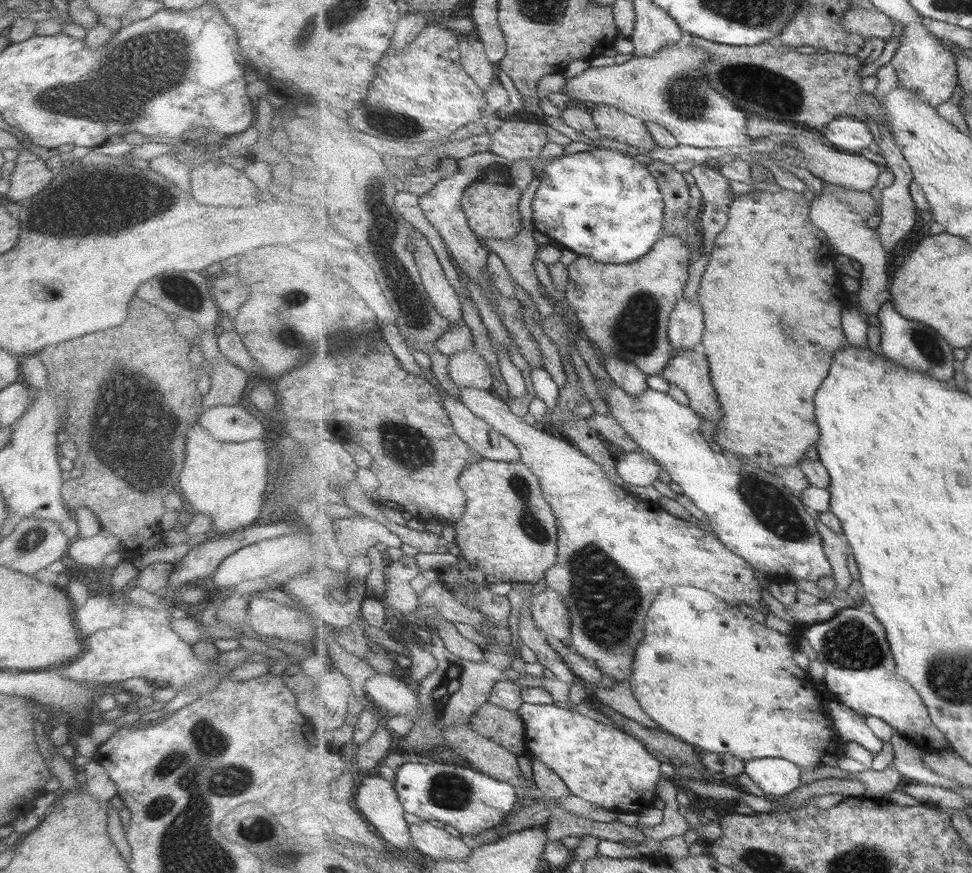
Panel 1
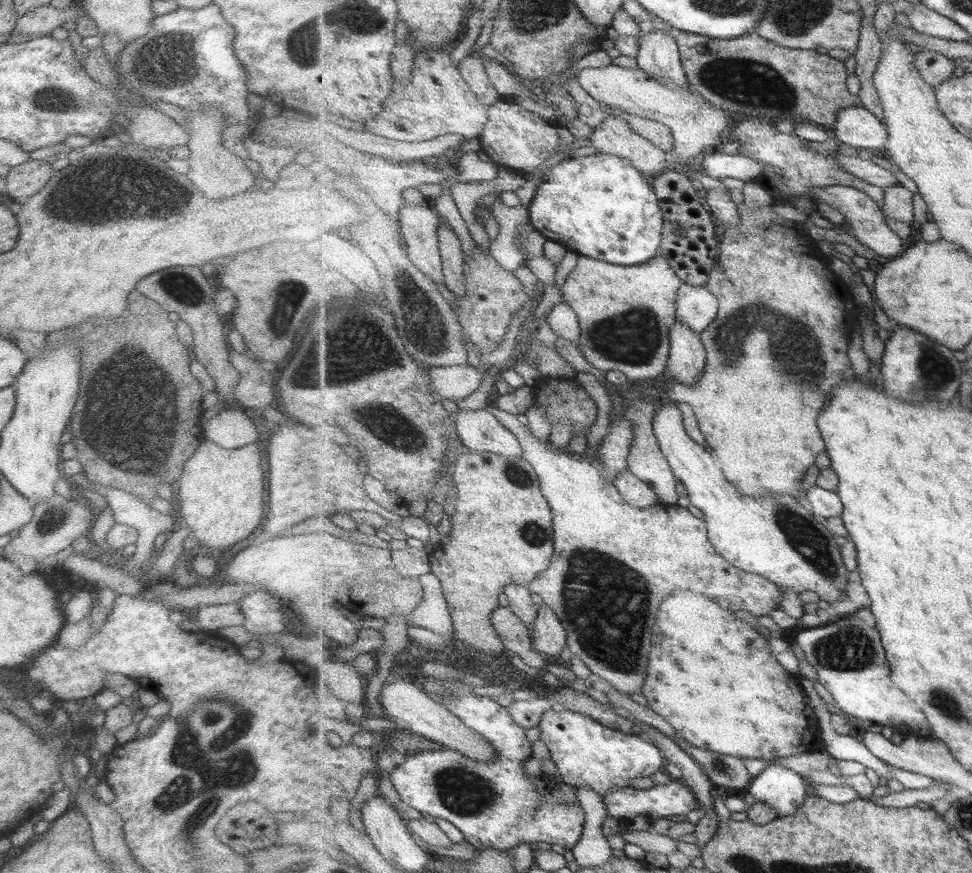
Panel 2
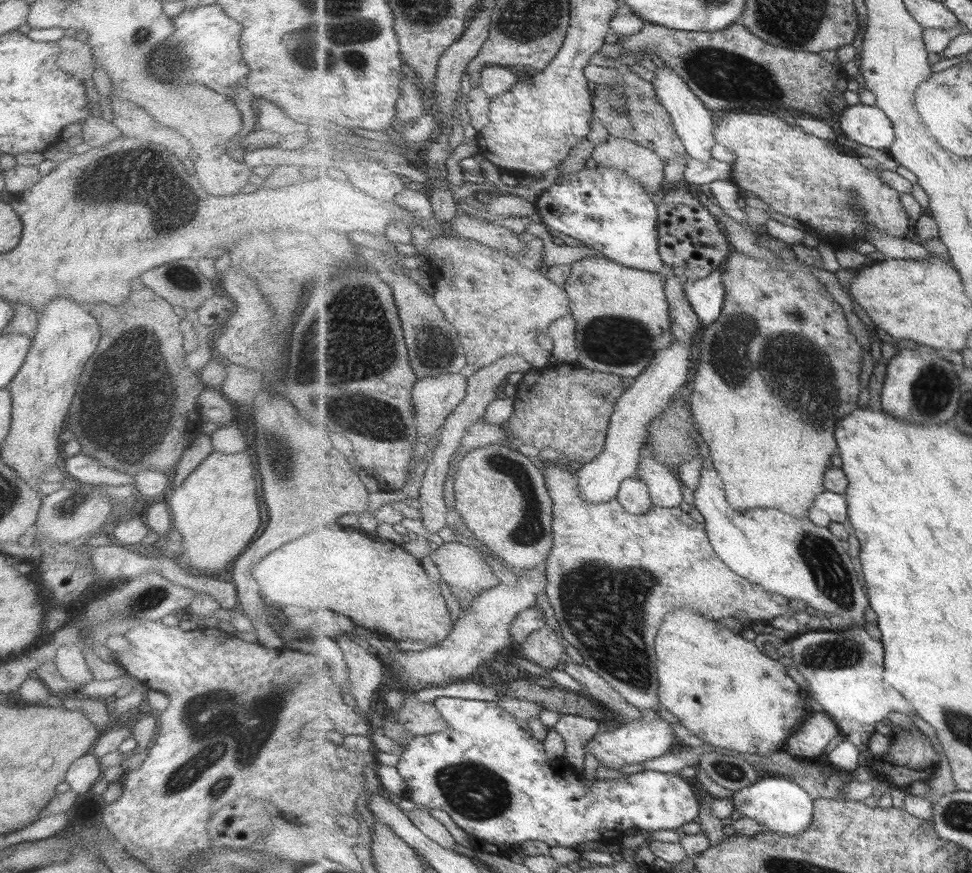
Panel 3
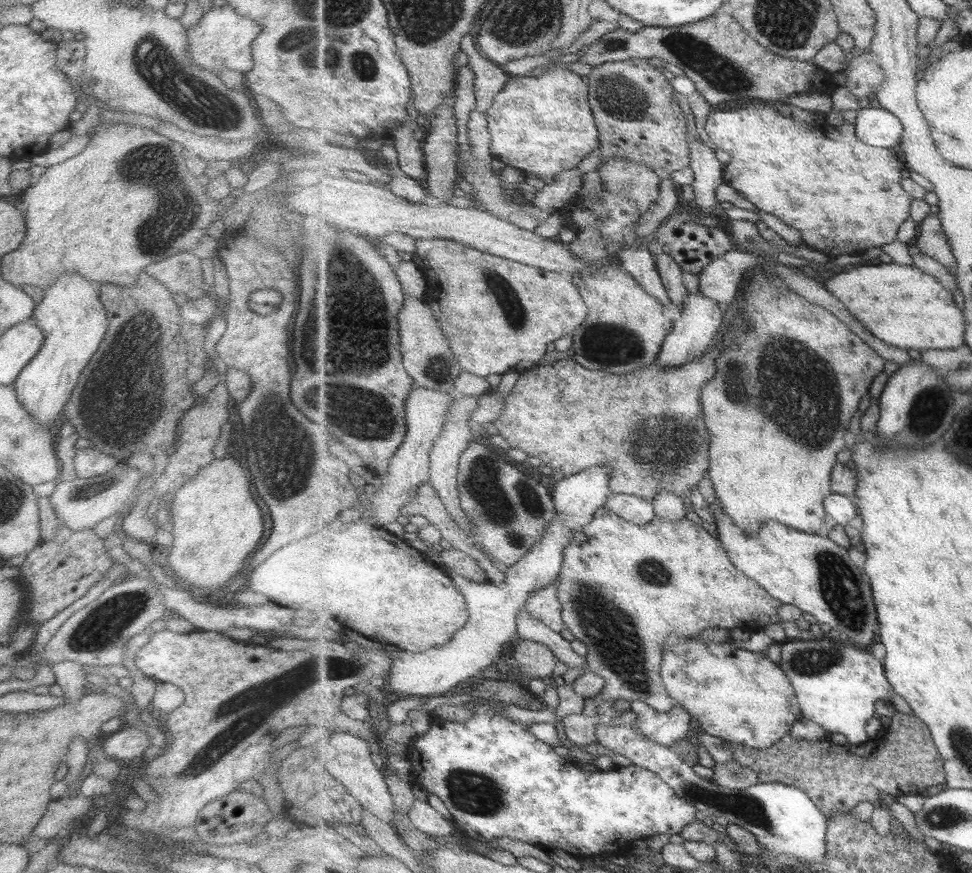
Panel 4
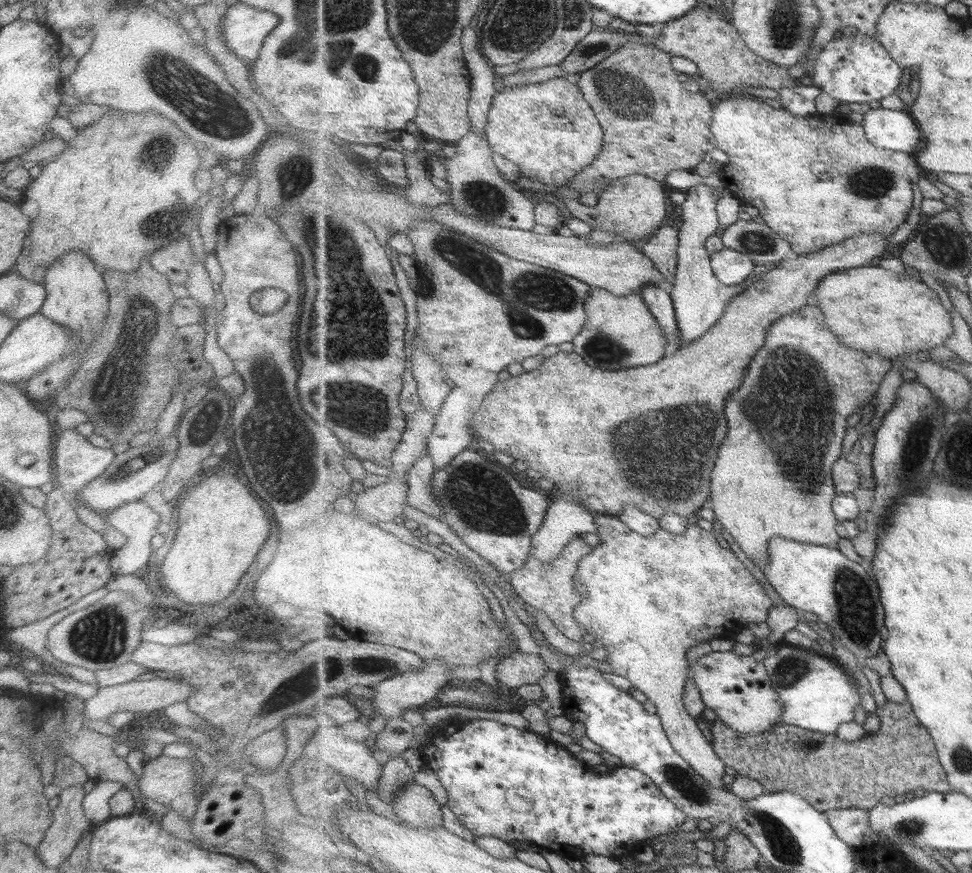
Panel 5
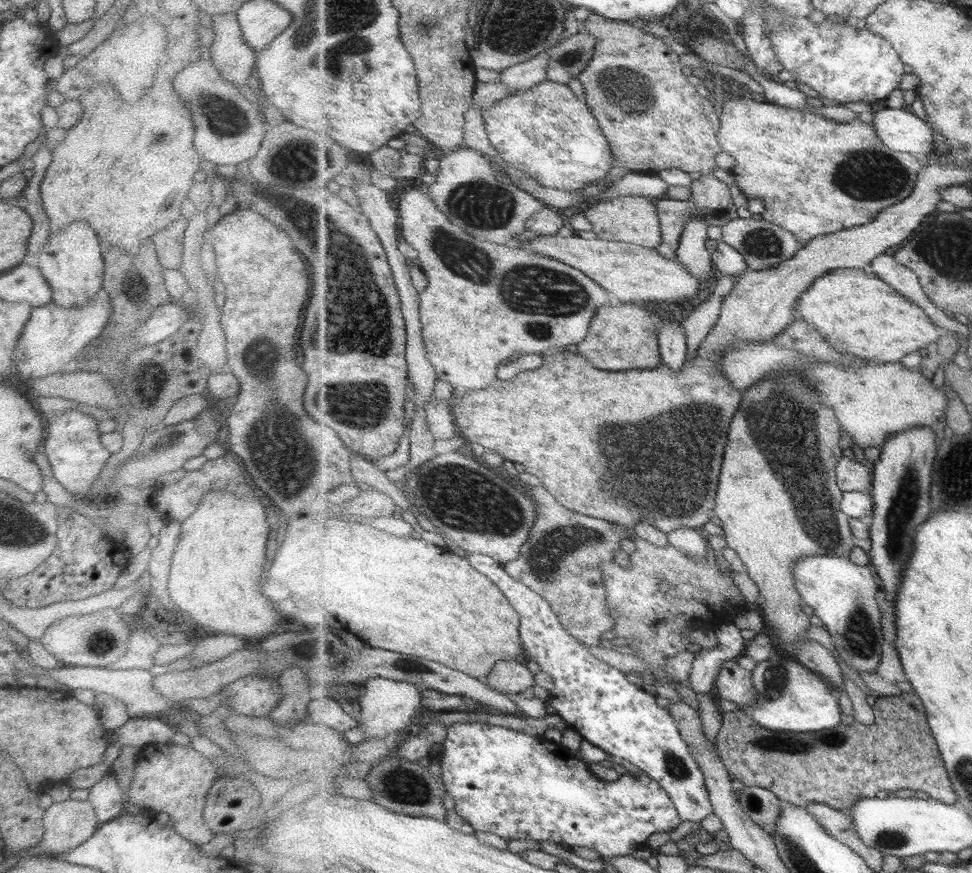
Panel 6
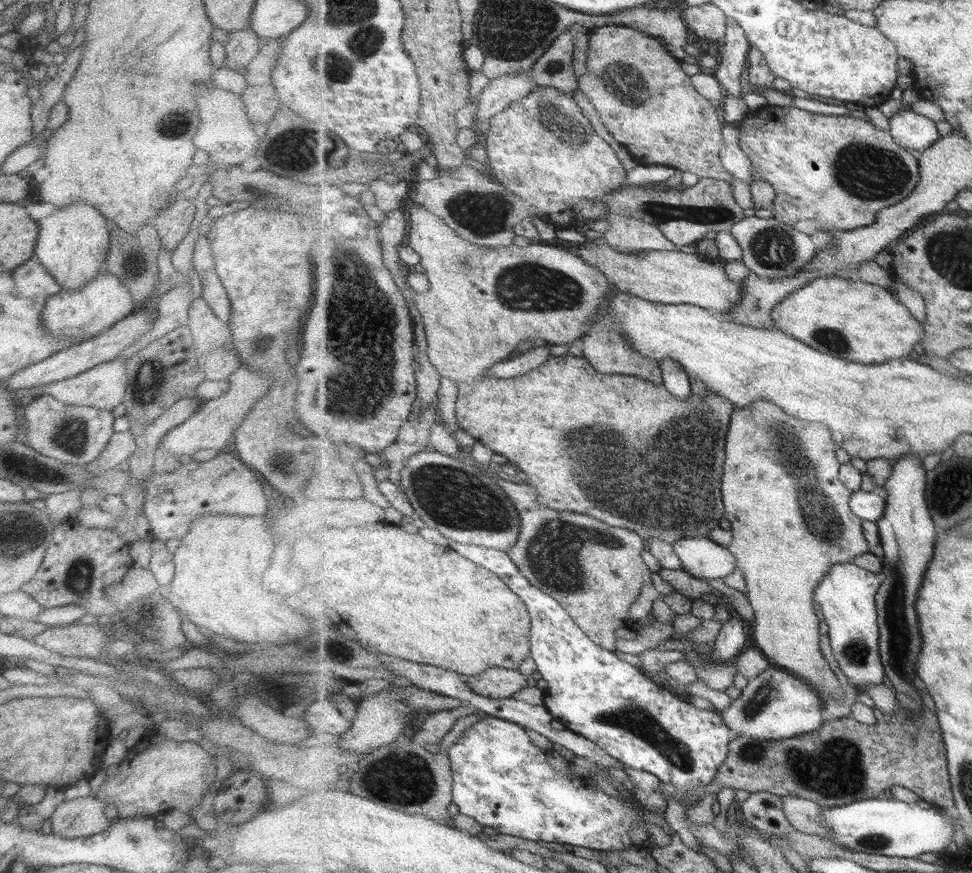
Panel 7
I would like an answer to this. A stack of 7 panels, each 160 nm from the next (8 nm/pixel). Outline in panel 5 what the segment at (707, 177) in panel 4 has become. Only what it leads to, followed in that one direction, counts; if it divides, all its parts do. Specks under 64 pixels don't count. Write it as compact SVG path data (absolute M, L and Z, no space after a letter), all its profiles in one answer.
M698 184L686 193L687 197L680 206L682 218L679 223L680 244L676 283L670 288L676 310L678 329L680 330L680 342L685 345L705 336L719 322L719 319L726 312L727 305L736 296L739 296L754 284L757 277L761 277L782 262L769 262L767 265L756 264L753 275L739 286L730 287L723 284L713 270L712 255L706 249L707 239L720 228L718 215L720 193L717 193L713 187L707 186L707 184Z

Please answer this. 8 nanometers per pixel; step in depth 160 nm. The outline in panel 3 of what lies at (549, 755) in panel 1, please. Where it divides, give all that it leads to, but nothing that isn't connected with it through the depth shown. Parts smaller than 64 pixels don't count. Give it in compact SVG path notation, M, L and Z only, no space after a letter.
M656 714L656 716L644 717L643 720L634 720L631 724L623 728L618 727L613 731L599 731L586 742L584 747L586 755L592 754L598 758L603 768L623 770L623 766L627 764L643 764L647 760L653 760L653 758L659 758L667 752L674 751L678 746L679 741L676 732L672 729L672 724Z

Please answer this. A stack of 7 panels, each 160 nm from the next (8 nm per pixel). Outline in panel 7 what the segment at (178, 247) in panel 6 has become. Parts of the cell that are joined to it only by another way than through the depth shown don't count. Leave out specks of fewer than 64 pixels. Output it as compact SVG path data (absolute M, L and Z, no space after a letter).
M181 195L176 196L175 201L167 210L160 210L151 222L160 238L160 248L166 252L173 252L175 247L188 233L188 228L196 212L193 201L189 201Z

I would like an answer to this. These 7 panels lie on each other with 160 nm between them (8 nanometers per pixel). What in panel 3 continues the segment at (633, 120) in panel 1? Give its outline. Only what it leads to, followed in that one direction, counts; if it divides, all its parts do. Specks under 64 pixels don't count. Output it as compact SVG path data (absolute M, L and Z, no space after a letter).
M610 137L595 147L592 158L599 167L623 169L658 198L666 182L666 163L657 152L625 137Z

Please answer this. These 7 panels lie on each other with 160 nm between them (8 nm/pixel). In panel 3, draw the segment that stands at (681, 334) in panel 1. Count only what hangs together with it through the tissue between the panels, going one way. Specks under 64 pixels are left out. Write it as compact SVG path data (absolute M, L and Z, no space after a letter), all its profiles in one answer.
M722 267L707 278L683 280L684 291L691 306L699 315L704 329L712 325L724 310L726 290L722 279Z

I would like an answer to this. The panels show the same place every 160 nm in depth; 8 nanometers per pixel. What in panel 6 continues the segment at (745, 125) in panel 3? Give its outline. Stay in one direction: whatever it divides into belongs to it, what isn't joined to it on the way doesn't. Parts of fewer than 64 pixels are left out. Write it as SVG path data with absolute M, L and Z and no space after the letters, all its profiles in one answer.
M742 97L741 99L727 99L724 102L722 113L720 114L720 123L720 145L724 152L731 155L736 161L734 167L729 172L732 174L732 178L738 188L747 195L747 198L760 198L766 208L766 211L762 214L762 218L765 221L779 225L781 228L786 228L789 232L792 232L803 246L819 236L833 234L834 232L875 221L882 210L903 202L913 194L914 188L918 183L920 170L922 169L915 155L891 150L878 137L873 123L867 124L867 122L863 122L863 120L857 118L849 123L839 123L821 115L810 113L809 110L797 110L796 108L787 108L786 106L779 106L777 104L769 104L766 101L761 102Z

